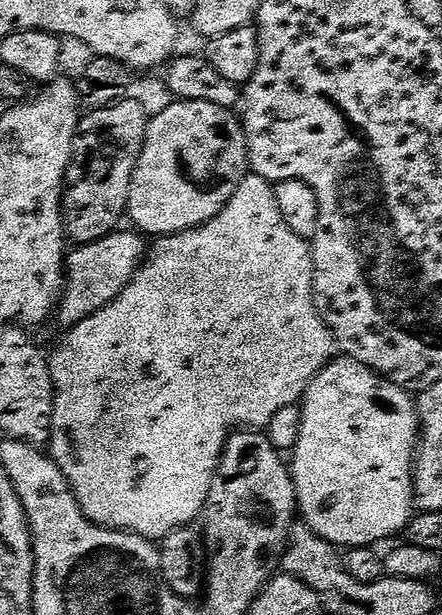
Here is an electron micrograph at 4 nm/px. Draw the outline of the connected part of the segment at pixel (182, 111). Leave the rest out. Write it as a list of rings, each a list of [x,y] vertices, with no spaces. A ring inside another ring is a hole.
[[[176,100],[171,102],[160,113],[153,115],[148,122],[146,130],[146,138],[144,145],[140,151],[140,157],[136,163],[136,169],[132,175],[130,182],[130,194],[128,195],[127,219],[133,220],[135,227],[141,233],[147,234],[152,238],[161,236],[173,236],[175,232],[185,232],[188,228],[197,228],[199,224],[204,224],[210,218],[214,218],[226,206],[226,202],[236,193],[236,188],[244,181],[244,177],[249,175],[248,167],[248,143],[246,142],[246,134],[244,133],[244,125],[240,123],[235,111],[223,108],[222,106],[214,106],[210,102],[194,102],[193,100]]]

